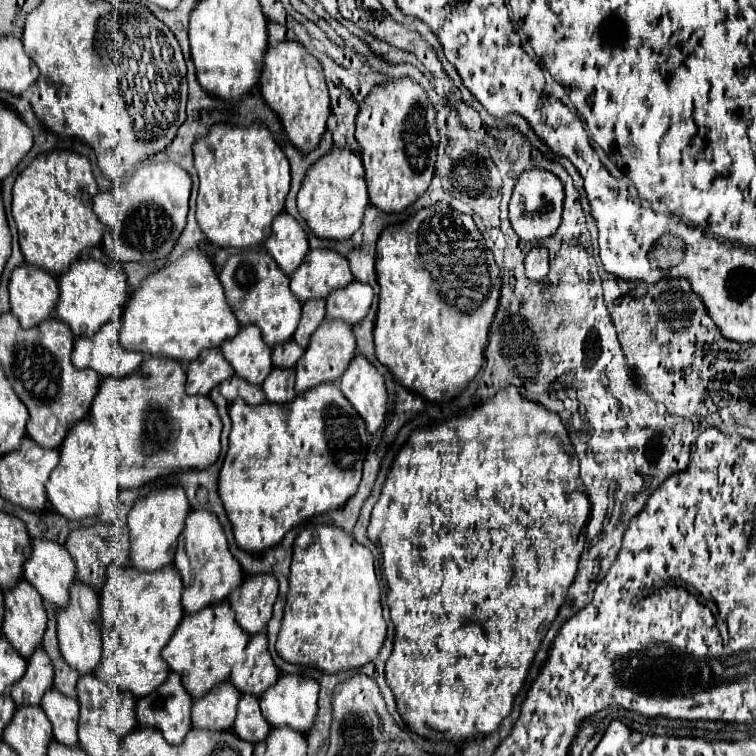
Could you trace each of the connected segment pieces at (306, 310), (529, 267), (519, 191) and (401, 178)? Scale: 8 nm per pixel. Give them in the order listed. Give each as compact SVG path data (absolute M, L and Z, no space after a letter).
M310 299L308 303L302 303L302 319L294 333L294 341L300 343L300 347L308 347L312 333L326 317L326 301L324 299Z
M534 247L528 253L524 265L530 279L542 279L544 275L548 275L548 251L544 247Z
M546 169L524 171L518 177L510 199L510 223L518 233L518 237L522 241L534 241L554 235L562 221L562 201L564 201L564 187L562 181L552 171Z
M404 77L384 85L376 85L360 105L360 113L356 117L356 139L360 143L360 157L366 169L368 195L374 207L384 213L400 213L428 189L436 165L438 131L432 103L418 83Z

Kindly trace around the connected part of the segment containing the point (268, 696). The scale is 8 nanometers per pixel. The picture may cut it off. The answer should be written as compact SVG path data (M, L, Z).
M282 675L276 685L272 685L264 695L260 697L260 709L264 711L264 717L272 727L288 725L294 731L306 733L316 719L318 713L318 683L304 675Z

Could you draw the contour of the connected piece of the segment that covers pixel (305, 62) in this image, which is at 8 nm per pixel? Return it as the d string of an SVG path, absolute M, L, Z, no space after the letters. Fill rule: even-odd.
M286 41L270 47L264 59L260 91L268 107L280 117L288 141L302 153L310 153L312 149L316 149L326 131L326 119L330 115L330 95L326 89L322 67L306 51L306 47L296 41Z

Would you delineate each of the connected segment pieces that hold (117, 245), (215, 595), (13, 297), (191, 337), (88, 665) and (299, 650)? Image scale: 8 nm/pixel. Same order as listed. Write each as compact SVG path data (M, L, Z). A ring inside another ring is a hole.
M148 163L138 167L126 183L112 191L98 191L92 209L106 225L104 253L116 263L150 263L168 257L186 227L190 187L190 175L180 165Z
M190 511L182 537L184 539L178 541L174 565L184 579L184 611L196 613L212 603L226 601L228 595L244 581L244 573L238 559L228 549L228 539L218 517L210 511Z
M20 265L10 277L10 309L24 329L46 321L58 301L58 279L32 265Z
M188 251L180 259L176 259L170 265L164 265L158 273L154 273L150 279L142 283L142 287L130 297L124 319L122 319L122 333L120 341L124 347L148 355L164 355L176 361L192 361L200 351L204 349L218 349L224 341L236 337L240 331L240 323L236 323L236 317L232 311L228 311L228 303L224 299L224 289L220 287L220 281L214 273L214 267L210 259L200 251Z
M76 581L70 591L70 605L66 609L58 611L58 641L60 641L60 651L62 651L64 659L68 661L70 667L74 667L78 671L80 677L92 673L94 667L100 662L102 641L100 641L98 619L100 619L98 593L94 593L92 587Z
M320 525L310 533L304 531L294 543L288 601L276 641L278 655L294 665L338 673L370 663L384 639L382 591L370 549L338 527Z

